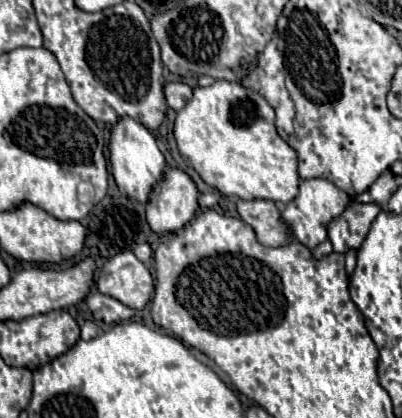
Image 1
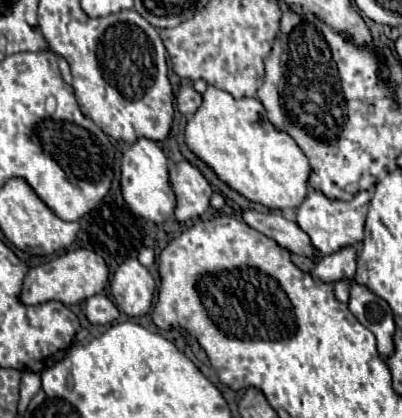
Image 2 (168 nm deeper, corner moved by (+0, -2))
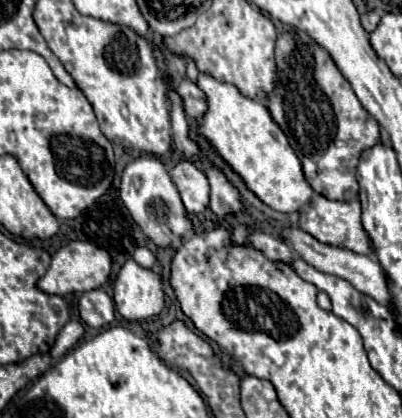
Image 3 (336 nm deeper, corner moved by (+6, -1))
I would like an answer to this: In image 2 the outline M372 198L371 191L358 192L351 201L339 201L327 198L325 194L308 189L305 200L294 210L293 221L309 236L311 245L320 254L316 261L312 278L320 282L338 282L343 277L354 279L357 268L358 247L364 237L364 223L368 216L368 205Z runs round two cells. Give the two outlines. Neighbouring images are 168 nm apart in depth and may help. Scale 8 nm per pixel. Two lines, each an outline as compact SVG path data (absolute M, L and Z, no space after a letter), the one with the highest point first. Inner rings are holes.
M309 188L305 200L294 210L297 217L294 216L293 221L309 236L311 245L320 255L338 252L344 246L359 247L364 237L364 223L371 198L371 191L361 191L351 201L339 201L327 198L325 194Z
M344 246L338 252L320 255L316 261L312 278L320 282L338 282L343 277L354 279L357 268L358 246Z

